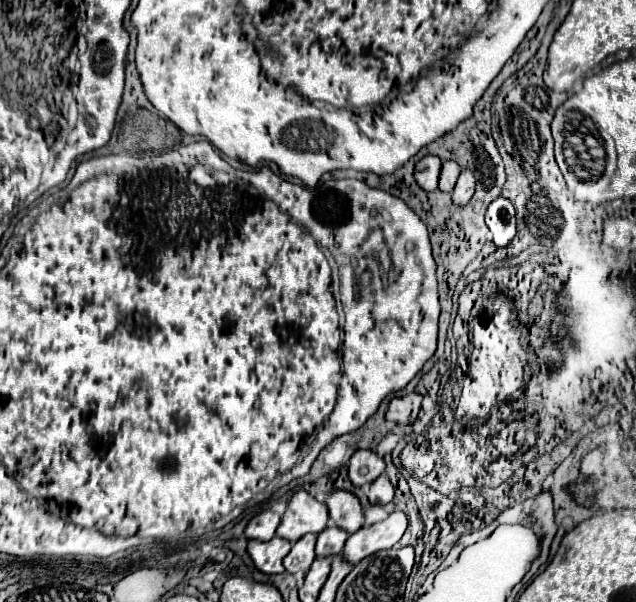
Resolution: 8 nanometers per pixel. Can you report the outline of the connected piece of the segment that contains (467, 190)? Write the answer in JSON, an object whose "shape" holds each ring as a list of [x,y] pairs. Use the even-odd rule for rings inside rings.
{"shape":[[[462,168],[460,176],[458,176],[458,182],[456,182],[454,190],[452,190],[454,204],[466,204],[474,196],[474,188],[476,188],[476,178],[474,178],[472,170]]]}

